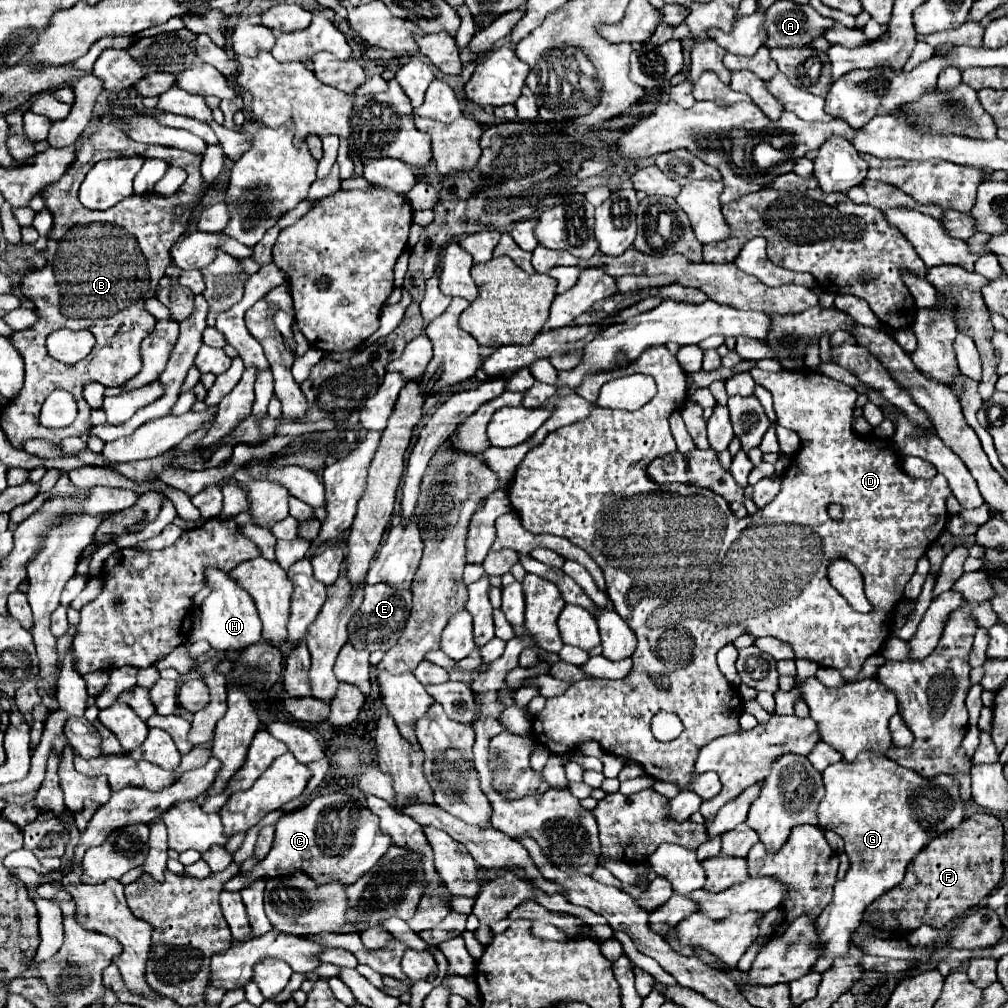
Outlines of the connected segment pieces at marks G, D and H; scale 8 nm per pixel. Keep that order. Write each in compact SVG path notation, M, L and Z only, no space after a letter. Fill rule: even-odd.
M863 753L859 761L839 761L823 771L825 781L825 797L819 803L817 817L819 827L835 831L845 841L845 853L851 859L851 869L845 875L843 881L835 883L833 901L823 909L823 913L815 919L815 929L819 929L819 941L823 941L823 957L815 963L817 973L825 973L833 959L839 955L847 955L849 951L849 939L851 931L859 927L863 919L863 911L885 891L899 885L905 877L907 865L913 861L913 857L935 837L941 833L955 829L965 819L965 803L959 797L957 781L949 775L937 775L933 781L913 773L911 769L905 769L897 765L895 761L889 761L887 757L871 757L871 753Z
M667 347L649 349L629 367L587 377L587 381L579 385L577 395L587 403L597 405L597 395L603 383L633 373L651 375L657 383L659 391L647 405L637 411L595 407L585 419L549 433L541 445L533 447L525 455L509 485L511 505L521 515L521 523L527 531L565 537L573 541L573 545L585 549L605 573L611 573L603 575L607 595L613 601L615 611L637 635L633 669L625 679L583 679L573 683L571 689L567 689L571 697L561 695L547 699L545 709L533 717L533 735L541 745L557 755L565 755L567 749L575 749L583 739L595 739L603 751L639 763L649 777L673 783L679 787L679 791L693 791L703 799L711 799L721 791L721 783L711 771L707 773L707 779L695 775L695 757L699 755L699 749L713 739L739 733L739 717L743 713L739 693L727 685L727 679L715 663L717 651L743 633L751 633L755 637L769 635L789 643L797 659L809 659L819 667L839 671L855 669L855 673L841 673L845 681L855 679L865 659L873 653L879 653L887 641L889 615L893 617L897 603L905 599L903 587L915 573L919 557L923 557L927 547L933 545L933 541L945 531L949 519L945 503L951 495L951 489L943 475L935 475L933 479L907 477L889 437L881 439L875 435L873 443L871 435L857 437L853 433L851 417L857 391L849 385L811 369L783 369L779 373L771 373L755 367L751 369L753 379L771 391L779 425L799 435L801 449L791 457L791 465L781 477L781 493L769 505L757 509L757 513L739 519L729 509L729 503L709 489L679 483L673 487L657 487L657 483L645 473L645 467L655 457L661 453L673 453L677 449L669 429L669 415L683 405L687 397L687 375ZM833 503L843 507L841 521L833 521L827 513L829 505ZM835 559L853 561L861 571L867 601L873 605L871 613L857 613L829 583L825 563L829 567L829 563ZM707 585L715 585L715 589L735 589L735 585L739 585L739 589L763 589L763 593L771 593L771 605L767 605L767 609L759 609L759 613L751 613L751 617L743 617L743 621L683 617L683 609L679 609L679 605L683 605L683 601L691 601L691 597L695 597L699 589L707 589ZM657 711L677 711L681 717L685 731L675 741L655 741L649 725Z
M219 569L207 571L207 585L211 587L211 595L201 605L203 627L199 631L193 631L189 639L207 639L215 651L243 651L251 643L261 641L261 619L249 593L245 589L239 589L239 585Z

